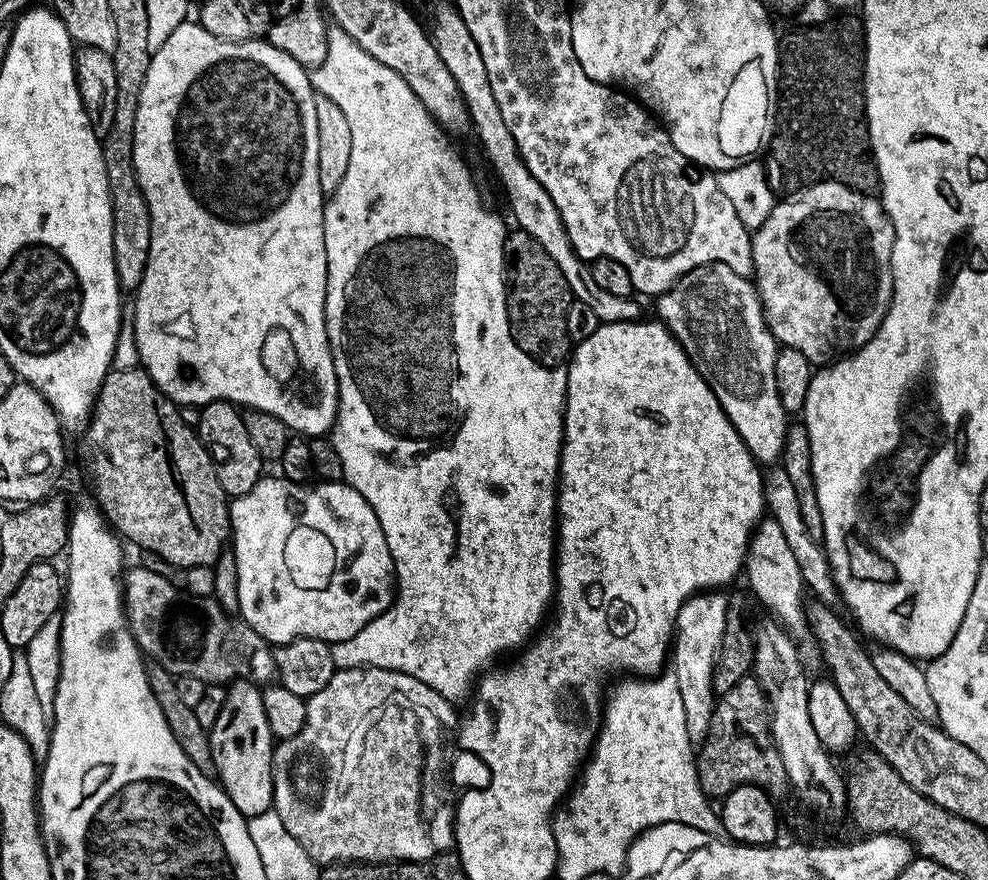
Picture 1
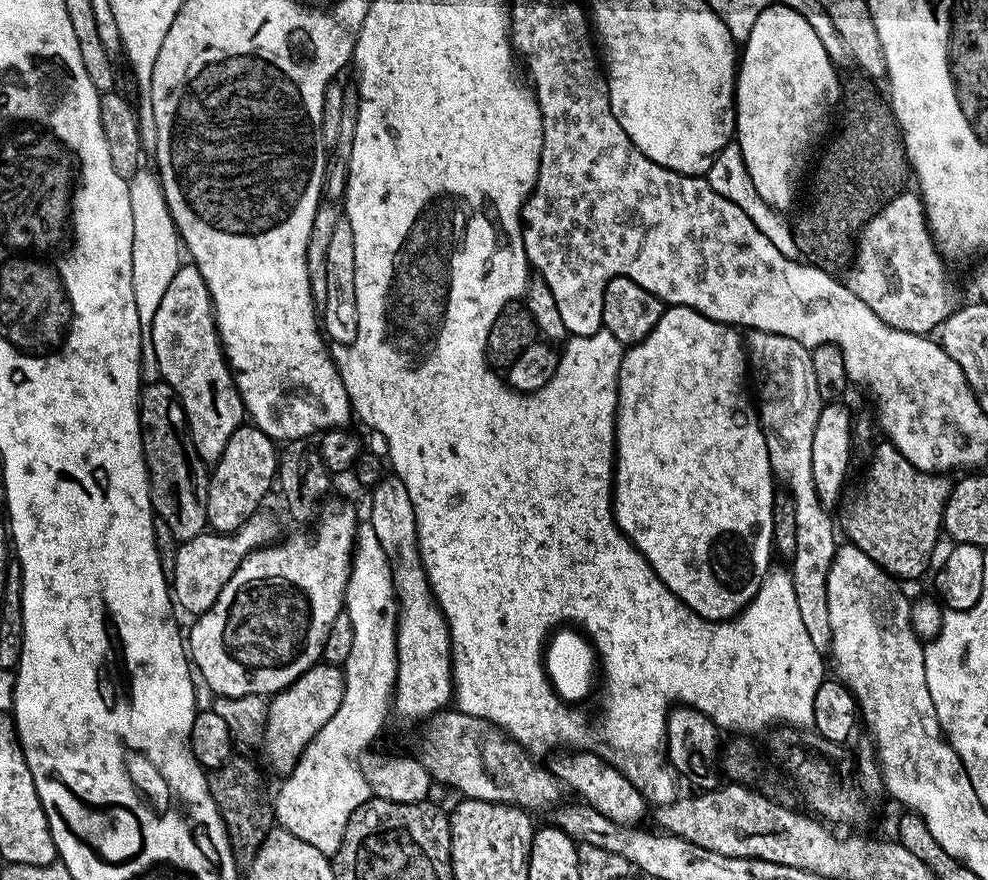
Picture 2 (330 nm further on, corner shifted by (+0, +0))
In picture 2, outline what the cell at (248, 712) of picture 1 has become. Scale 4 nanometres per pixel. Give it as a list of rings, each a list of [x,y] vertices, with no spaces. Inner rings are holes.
[[[317,662],[308,668],[288,688],[275,693],[268,700],[268,721],[264,731],[262,751],[272,768],[279,774],[287,774],[300,761],[306,746],[334,718],[334,710],[342,706],[344,670],[335,664]]]

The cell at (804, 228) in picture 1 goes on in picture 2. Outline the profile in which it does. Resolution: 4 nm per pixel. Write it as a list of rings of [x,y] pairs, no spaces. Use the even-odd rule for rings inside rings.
[[[905,190],[860,229],[846,283],[886,326],[927,336],[958,307],[956,288],[944,263],[945,257],[928,228],[924,201],[915,191]]]

